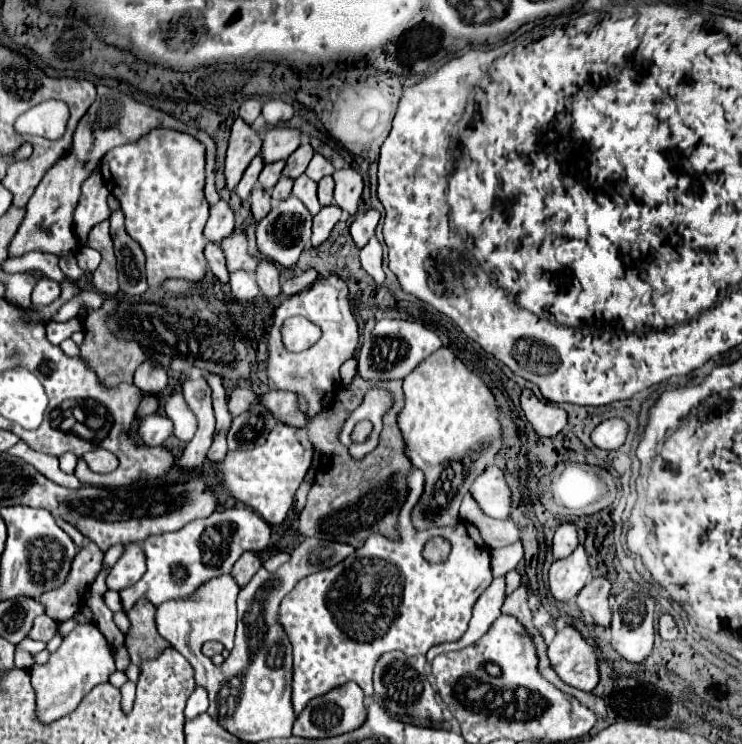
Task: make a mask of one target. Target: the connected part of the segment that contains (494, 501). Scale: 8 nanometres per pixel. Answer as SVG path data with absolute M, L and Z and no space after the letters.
M488 465L482 475L470 487L472 497L480 509L496 519L510 519L510 489L504 481L504 473L496 465Z

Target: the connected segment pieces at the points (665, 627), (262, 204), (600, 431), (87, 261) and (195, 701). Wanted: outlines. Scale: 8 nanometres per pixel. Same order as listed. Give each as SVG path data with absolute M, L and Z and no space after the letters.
M668 613L660 615L660 619L658 619L658 633L660 633L660 637L664 641L670 641L670 639L678 637L678 627L676 627L676 621L674 621L672 615L668 615Z
M254 189L252 191L252 195L250 195L250 205L252 205L252 215L254 215L254 219L256 219L256 223L258 221L262 221L266 215L268 215L268 211L270 211L270 195L264 191L264 189Z
M606 419L592 431L590 439L600 449L618 449L624 443L626 429L628 425L622 419Z
M82 247L78 253L76 253L76 259L78 259L78 265L80 269L84 269L86 273L94 273L100 265L100 253L95 249L89 247Z
M196 687L196 691L190 695L190 699L188 699L188 703L186 703L184 715L186 715L186 719L194 719L194 717L198 717L200 713L204 713L206 709L208 709L208 693L206 693L204 689Z

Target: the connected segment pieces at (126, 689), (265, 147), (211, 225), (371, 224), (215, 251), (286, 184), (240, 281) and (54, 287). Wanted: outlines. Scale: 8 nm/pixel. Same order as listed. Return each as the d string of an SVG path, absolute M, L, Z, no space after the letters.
M128 681L120 691L122 691L122 711L124 713L130 713L132 709L132 703L134 703L134 689L136 685L132 681Z
M272 127L262 139L260 157L264 163L286 161L300 145L300 133L290 127Z
M218 201L210 209L210 219L206 223L204 235L212 243L220 243L224 237L230 237L234 231L234 211L228 207L226 201Z
M370 209L362 217L358 217L356 221L352 221L350 235L352 235L352 239L354 239L354 243L356 243L358 249L362 249L374 237L378 221L380 221L380 213L376 209Z
M206 245L204 249L206 253L206 261L208 261L208 269L214 273L214 277L220 281L220 283L226 283L228 281L228 269L226 269L226 259L224 259L224 253L220 249L220 245Z
M282 177L282 179L276 183L276 187L272 189L272 199L276 199L276 201L282 201L282 199L290 197L292 183L294 183L292 179L288 179L288 177Z
M236 271L236 277L232 275L232 291L234 291L234 289L236 289L236 293L234 293L236 301L252 301L252 299L258 295L254 273Z
M38 279L32 291L32 305L50 305L60 297L60 287L52 279Z

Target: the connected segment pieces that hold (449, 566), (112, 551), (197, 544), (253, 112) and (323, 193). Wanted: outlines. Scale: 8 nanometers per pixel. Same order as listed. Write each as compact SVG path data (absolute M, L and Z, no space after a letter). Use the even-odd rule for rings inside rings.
M412 469L406 477L408 483L408 497L398 513L398 541L388 539L384 535L370 535L366 543L356 549L354 557L344 559L342 563L312 573L304 577L282 601L280 607L280 623L284 625L290 643L294 647L294 693L292 703L294 711L298 713L304 709L304 705L318 695L328 693L330 689L344 685L348 681L354 681L360 685L364 695L372 695L372 673L378 659L388 651L402 651L404 655L426 655L426 651L434 645L446 643L446 641L458 641L466 629L472 615L474 601L482 595L482 591L492 583L490 573L490 553L488 545L484 545L484 539L480 537L478 529L474 525L456 525L456 529L428 529L428 531L416 531L410 523L410 509L420 499L420 493L424 489L424 475L418 469ZM432 537L444 537L452 543L450 557L442 563L430 563L422 557L422 549Z
M117 544L110 547L110 549L108 549L108 551L104 555L102 567L113 567L122 555L123 550L124 546L122 544Z
M246 507L214 511L210 517L190 521L188 525L184 525L182 529L174 533L148 537L148 541L142 543L142 549L146 553L148 571L138 583L120 591L124 611L128 611L140 597L146 597L154 605L160 605L168 599L188 597L192 595L196 585L202 585L202 581L208 581L218 575L230 575L232 565L244 551L262 553L268 549L268 545L270 545L270 525L256 511L246 509ZM174 565L186 567L188 575L180 583L172 577Z
M248 99L248 101L244 101L244 105L240 107L240 117L242 117L248 125L252 125L254 119L260 115L260 109L262 109L262 103L260 103L260 101Z
M324 177L318 183L318 201L322 207L332 203L332 191L334 191L334 179L332 177Z

